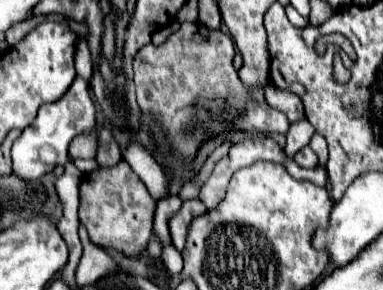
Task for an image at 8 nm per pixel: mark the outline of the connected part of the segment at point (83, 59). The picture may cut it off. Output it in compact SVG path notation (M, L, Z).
M80 37L80 45L78 45L78 51L76 51L76 73L86 81L90 83L90 77L92 77L92 57L90 57L90 49L86 45L86 39Z

